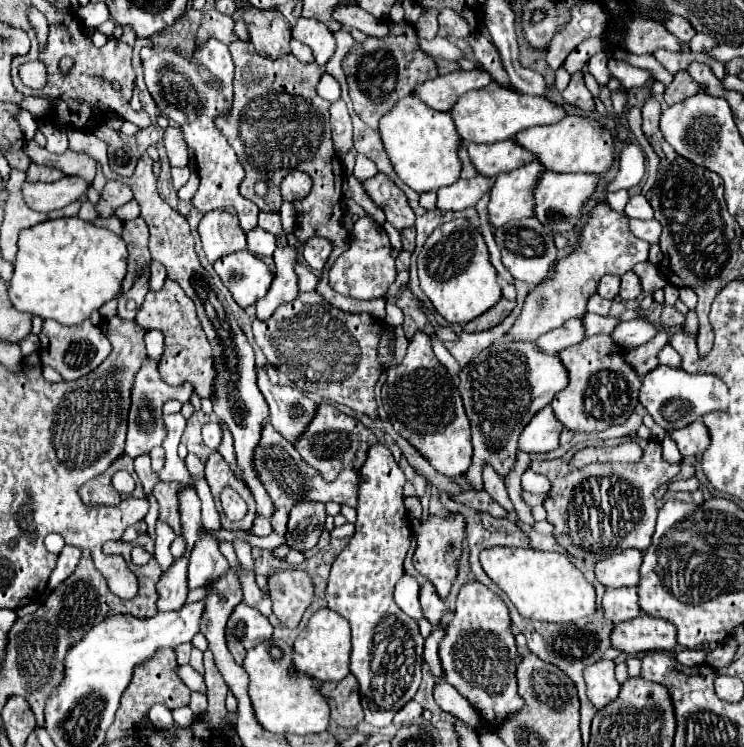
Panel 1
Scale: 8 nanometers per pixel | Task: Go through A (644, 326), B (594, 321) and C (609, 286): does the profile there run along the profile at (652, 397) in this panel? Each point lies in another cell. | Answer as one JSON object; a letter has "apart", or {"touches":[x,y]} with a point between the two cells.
{"A":"apart","B":"apart","C":"apart"}

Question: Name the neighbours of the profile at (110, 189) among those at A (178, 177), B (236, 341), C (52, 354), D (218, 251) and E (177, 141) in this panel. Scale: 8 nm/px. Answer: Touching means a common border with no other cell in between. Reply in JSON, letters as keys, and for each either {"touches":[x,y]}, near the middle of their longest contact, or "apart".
{"A":"apart","B":{"touches":[127,185]},"C":"apart","D":"apart","E":"apart"}

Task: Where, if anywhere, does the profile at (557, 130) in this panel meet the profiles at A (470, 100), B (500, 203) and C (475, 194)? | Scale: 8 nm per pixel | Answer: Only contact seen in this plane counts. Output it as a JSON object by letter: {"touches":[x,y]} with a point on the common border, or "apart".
{"A":{"touches":[539,125]},"B":{"touches":[541,162]},"C":"apart"}

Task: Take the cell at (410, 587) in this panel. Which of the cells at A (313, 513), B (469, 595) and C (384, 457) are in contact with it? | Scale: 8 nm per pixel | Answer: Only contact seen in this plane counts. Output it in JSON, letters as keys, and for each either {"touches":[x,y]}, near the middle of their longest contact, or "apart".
{"A":"apart","B":"apart","C":{"touches":[397,603]}}

